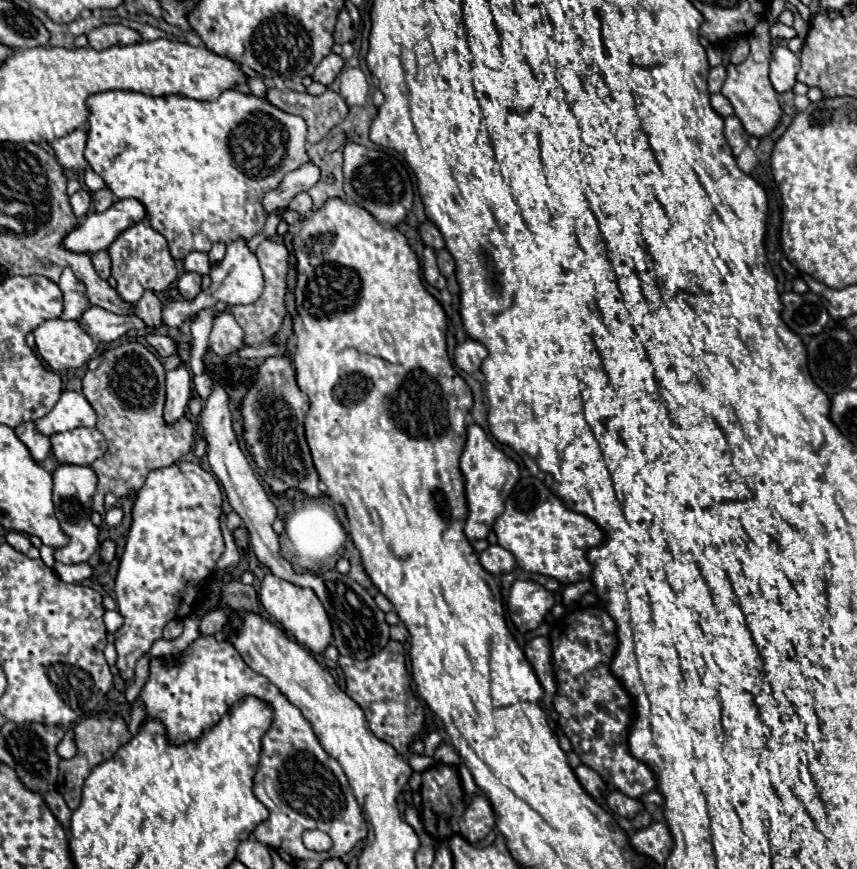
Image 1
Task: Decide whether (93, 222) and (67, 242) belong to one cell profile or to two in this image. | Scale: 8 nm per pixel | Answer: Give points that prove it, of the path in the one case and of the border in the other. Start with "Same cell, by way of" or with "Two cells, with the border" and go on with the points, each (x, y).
Same cell, by way of (82, 236)

